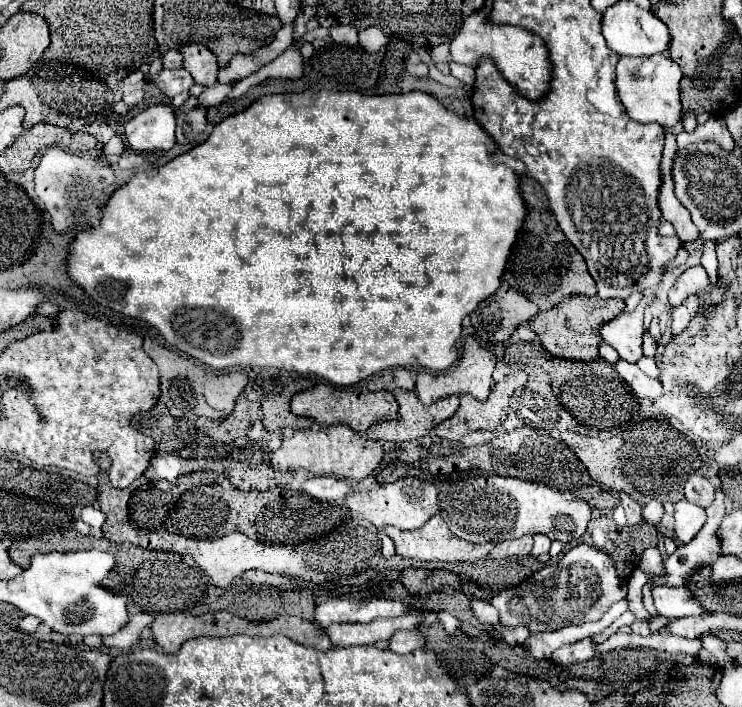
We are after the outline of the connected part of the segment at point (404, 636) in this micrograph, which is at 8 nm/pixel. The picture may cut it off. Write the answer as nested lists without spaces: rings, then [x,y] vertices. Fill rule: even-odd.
[[[397,630],[391,636],[391,644],[389,650],[397,652],[397,654],[409,654],[415,648],[425,646],[425,638],[419,630]]]

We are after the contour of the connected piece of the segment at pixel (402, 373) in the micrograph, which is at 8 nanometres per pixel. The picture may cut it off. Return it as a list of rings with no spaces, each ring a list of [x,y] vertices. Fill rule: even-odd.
[[[397,368],[393,372],[393,382],[399,386],[399,388],[405,388],[405,390],[415,390],[415,380],[413,380],[413,374],[407,370],[407,368]]]

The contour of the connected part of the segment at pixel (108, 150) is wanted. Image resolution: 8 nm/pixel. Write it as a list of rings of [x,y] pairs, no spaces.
[[[118,136],[112,137],[103,147],[103,152],[106,155],[121,155],[125,150],[125,145]]]

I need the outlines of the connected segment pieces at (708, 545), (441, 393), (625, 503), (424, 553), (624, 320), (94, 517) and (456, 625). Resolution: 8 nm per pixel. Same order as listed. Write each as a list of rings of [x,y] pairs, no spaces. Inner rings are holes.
[[[721,488],[715,490],[715,500],[707,508],[707,522],[701,532],[685,546],[679,546],[665,560],[665,574],[655,578],[653,586],[683,586],[687,578],[701,566],[713,564],[721,556],[721,542],[717,538],[717,528],[725,516],[725,494]]]
[[[467,336],[465,340],[465,352],[463,358],[457,362],[455,368],[447,372],[421,372],[417,376],[417,396],[425,406],[431,406],[435,400],[451,396],[451,394],[471,394],[477,400],[487,400],[491,392],[491,374],[495,368],[495,354],[475,342],[473,336]]]
[[[621,494],[621,506],[625,508],[625,514],[627,514],[627,522],[633,526],[633,524],[639,524],[641,520],[643,520],[643,516],[641,516],[641,512],[643,512],[643,508],[641,506],[637,506],[627,494]]]
[[[435,514],[429,522],[425,522],[425,528],[419,528],[415,532],[403,532],[395,526],[387,526],[387,534],[393,536],[393,542],[397,544],[397,552],[401,556],[415,556],[417,560],[425,564],[465,564],[465,562],[477,562],[481,558],[487,558],[489,550],[493,548],[491,542],[465,542],[449,532],[449,526],[445,520],[441,520],[439,514]]]
[[[643,310],[623,312],[609,324],[601,328],[601,336],[611,344],[619,356],[627,362],[637,362],[643,356],[641,336],[643,336]]]
[[[85,506],[81,510],[81,520],[87,522],[91,528],[99,530],[103,526],[103,522],[105,522],[105,514],[97,506]]]
[[[438,612],[438,620],[441,621],[443,627],[449,634],[455,634],[456,632],[462,632],[460,628],[460,622],[457,618],[448,612]]]

